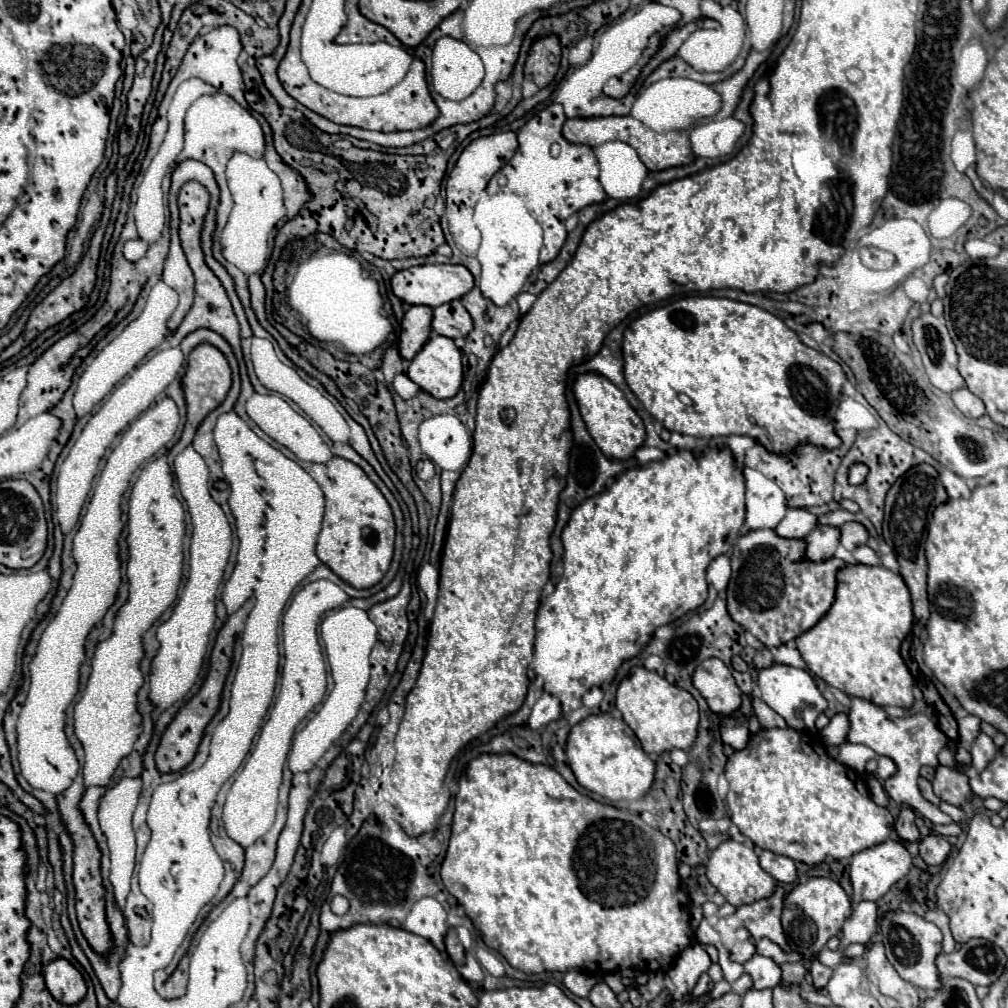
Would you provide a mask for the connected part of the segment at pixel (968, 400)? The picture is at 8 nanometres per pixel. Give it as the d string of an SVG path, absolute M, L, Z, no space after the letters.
M966 387L954 391L954 393L952 393L952 401L954 401L954 405L956 405L966 417L970 417L970 419L978 419L978 417L982 417L982 415L986 413L982 399L976 397L974 393L970 393Z

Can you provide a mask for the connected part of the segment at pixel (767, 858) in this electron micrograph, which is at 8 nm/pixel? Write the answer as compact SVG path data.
M762 851L760 867L780 883L792 883L796 879L796 865L790 857L776 855L772 851Z

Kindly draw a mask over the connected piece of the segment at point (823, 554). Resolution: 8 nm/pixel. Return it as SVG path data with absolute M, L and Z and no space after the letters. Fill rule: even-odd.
M816 525L806 537L806 553L804 559L812 563L820 563L826 559L832 559L838 543L840 543L840 531L838 527L828 525Z

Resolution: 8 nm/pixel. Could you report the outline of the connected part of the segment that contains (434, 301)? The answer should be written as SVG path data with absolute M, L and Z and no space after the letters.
M436 263L436 265L418 265L418 267L398 271L398 273L394 273L390 285L392 285L392 293L398 299L402 299L410 305L426 305L426 307L434 309L442 303L460 299L468 291L472 291L474 277L464 265L440 265L440 263Z

